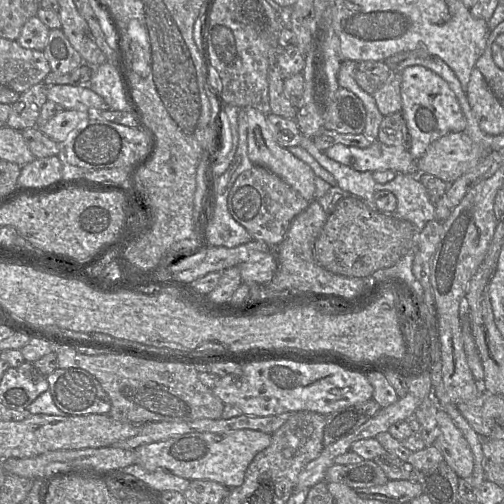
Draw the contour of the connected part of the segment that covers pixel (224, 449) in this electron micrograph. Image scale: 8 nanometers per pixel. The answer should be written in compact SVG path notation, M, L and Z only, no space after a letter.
M240 429L224 434L191 432L141 445L134 451L136 463L148 471L163 468L190 481L211 480L233 489L243 484L250 463L259 452L269 447L271 439L270 434L252 429Z

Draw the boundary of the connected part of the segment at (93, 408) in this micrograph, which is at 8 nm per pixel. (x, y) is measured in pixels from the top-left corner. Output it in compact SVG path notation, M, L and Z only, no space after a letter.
M57 368L46 376L49 391L55 405L68 415L108 414L111 410L109 396L99 381L89 372L80 368Z

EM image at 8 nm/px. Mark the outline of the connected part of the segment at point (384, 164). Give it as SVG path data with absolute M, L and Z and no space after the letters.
M378 140L367 148L336 144L324 153L330 159L358 172L393 170L396 173L418 174L416 173L416 160L408 149L387 146Z

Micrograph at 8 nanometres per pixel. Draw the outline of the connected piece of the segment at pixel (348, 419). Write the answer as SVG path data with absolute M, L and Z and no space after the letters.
M372 398L325 415L323 434L324 447L352 434L361 425L377 414L382 407Z

